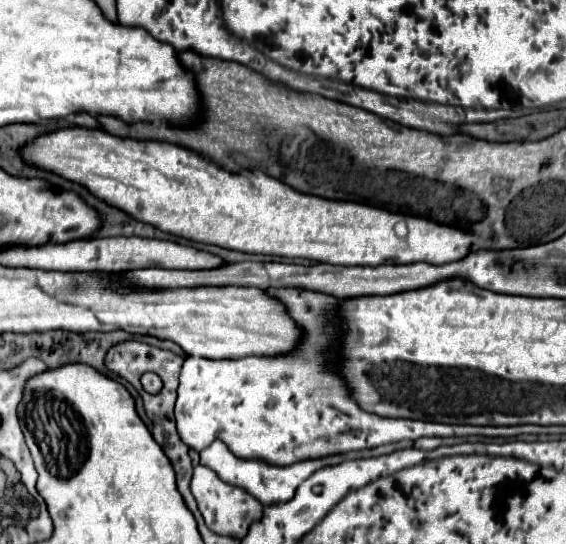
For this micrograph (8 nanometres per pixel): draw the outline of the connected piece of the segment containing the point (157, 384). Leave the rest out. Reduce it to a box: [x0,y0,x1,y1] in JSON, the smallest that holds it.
[141,373,163,393]

